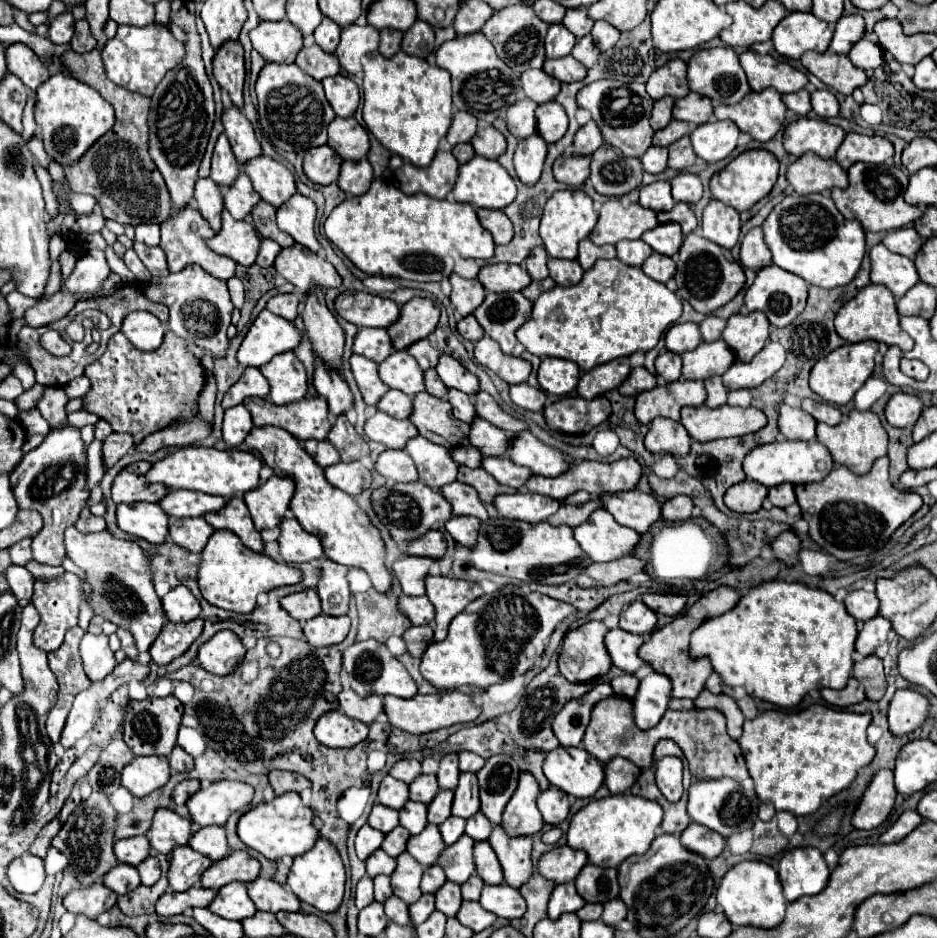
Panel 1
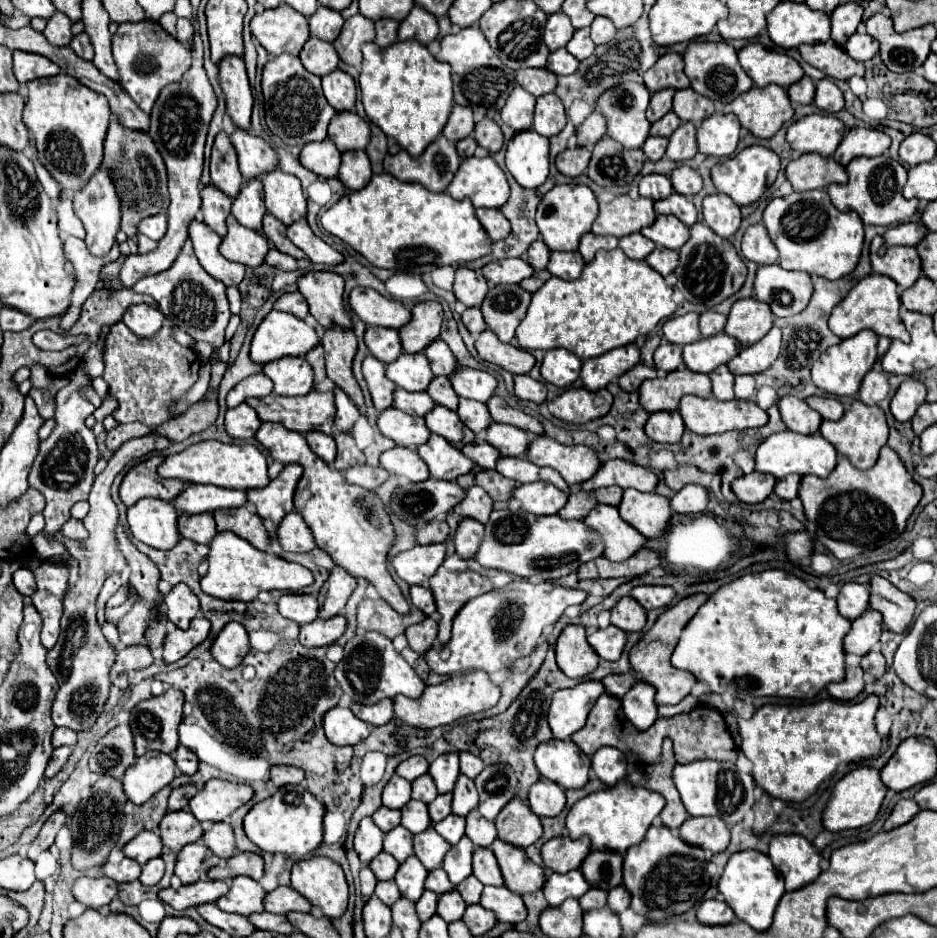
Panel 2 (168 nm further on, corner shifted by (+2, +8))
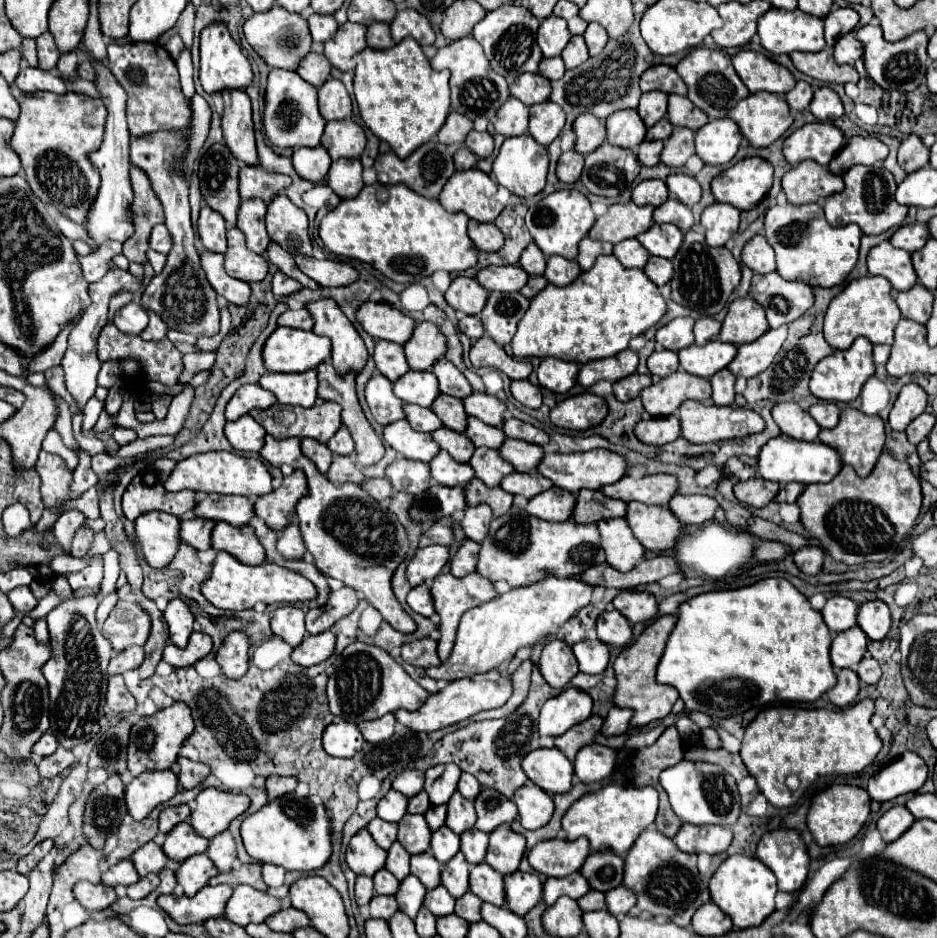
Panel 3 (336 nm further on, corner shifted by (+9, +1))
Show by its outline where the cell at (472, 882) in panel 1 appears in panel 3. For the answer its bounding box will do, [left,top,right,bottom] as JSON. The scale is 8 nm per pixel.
[456,891,482,921]

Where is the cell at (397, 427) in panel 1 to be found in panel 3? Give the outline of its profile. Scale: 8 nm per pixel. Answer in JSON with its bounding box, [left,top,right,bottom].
[382,419,440,463]

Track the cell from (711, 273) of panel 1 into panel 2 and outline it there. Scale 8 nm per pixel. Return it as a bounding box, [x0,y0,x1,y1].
[675,222,747,308]

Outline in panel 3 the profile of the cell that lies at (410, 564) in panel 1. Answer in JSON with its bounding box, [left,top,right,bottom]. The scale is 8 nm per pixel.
[406,545,450,587]

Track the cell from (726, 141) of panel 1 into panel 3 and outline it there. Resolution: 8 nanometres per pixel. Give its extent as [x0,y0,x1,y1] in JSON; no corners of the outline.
[696,119,742,165]

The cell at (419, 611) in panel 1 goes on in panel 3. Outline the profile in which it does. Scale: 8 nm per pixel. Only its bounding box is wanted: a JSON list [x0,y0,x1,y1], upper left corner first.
[408,585,434,617]

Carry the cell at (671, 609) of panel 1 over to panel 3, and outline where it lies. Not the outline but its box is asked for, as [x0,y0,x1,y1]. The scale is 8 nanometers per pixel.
[612,591,658,623]

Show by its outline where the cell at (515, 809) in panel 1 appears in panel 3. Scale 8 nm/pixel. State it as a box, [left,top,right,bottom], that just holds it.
[486,825,526,875]

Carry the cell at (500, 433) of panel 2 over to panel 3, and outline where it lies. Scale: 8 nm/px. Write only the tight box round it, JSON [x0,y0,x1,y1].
[498,439,544,471]

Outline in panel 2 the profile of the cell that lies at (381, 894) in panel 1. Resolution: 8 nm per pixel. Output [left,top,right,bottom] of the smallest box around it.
[375,880,401,906]

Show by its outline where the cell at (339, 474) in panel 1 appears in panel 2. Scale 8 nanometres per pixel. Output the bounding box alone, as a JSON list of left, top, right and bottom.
[343,466,389,490]

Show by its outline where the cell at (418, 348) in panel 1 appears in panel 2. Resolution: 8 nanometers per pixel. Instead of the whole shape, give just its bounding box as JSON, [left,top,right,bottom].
[425,340,459,376]

